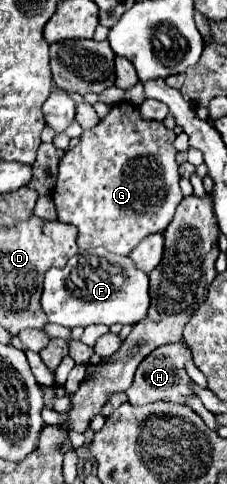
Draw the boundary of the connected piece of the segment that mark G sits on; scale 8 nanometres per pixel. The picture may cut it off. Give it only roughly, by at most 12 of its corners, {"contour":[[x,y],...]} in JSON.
{"contour":[[115,104],[53,192],[79,250],[129,254],[177,204],[175,132]]}

